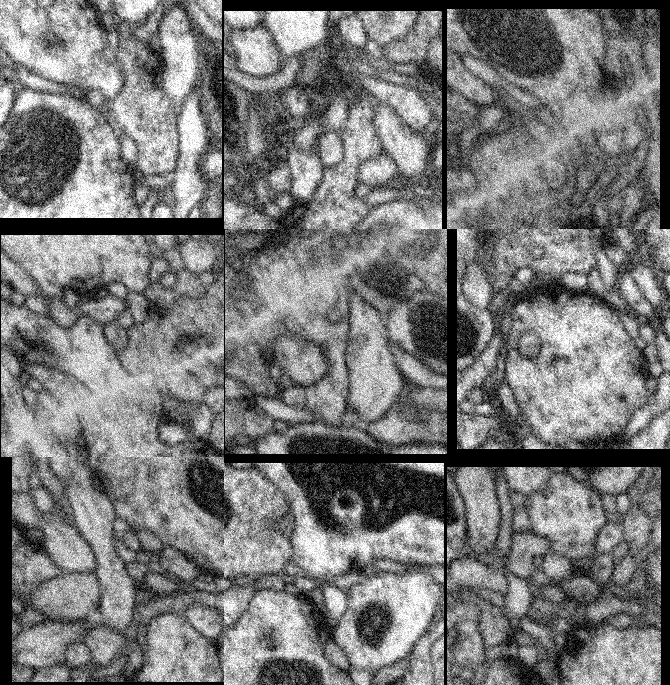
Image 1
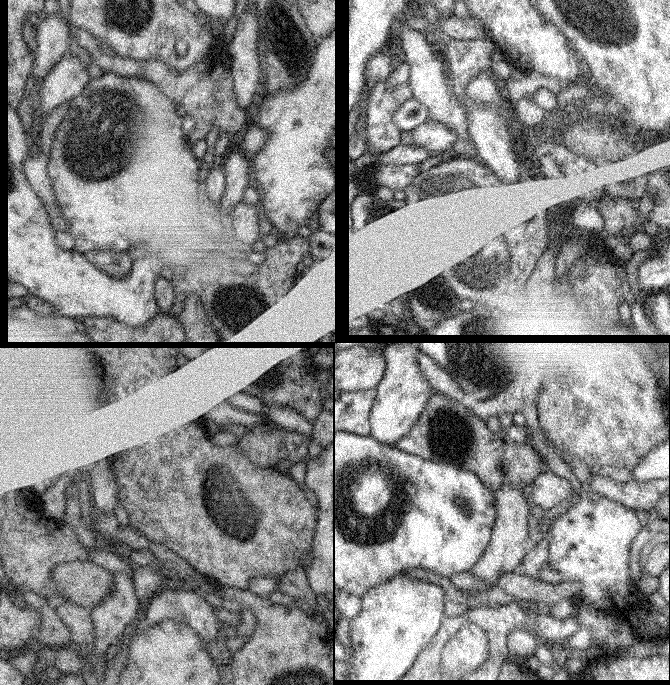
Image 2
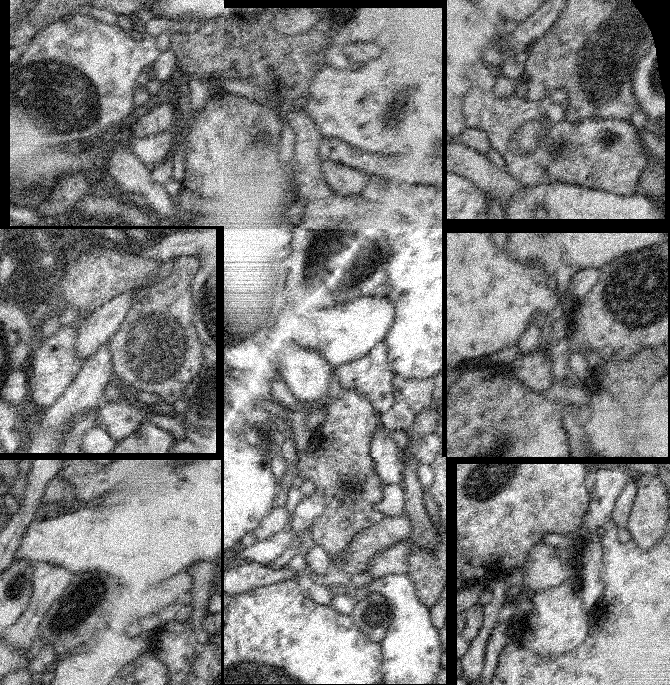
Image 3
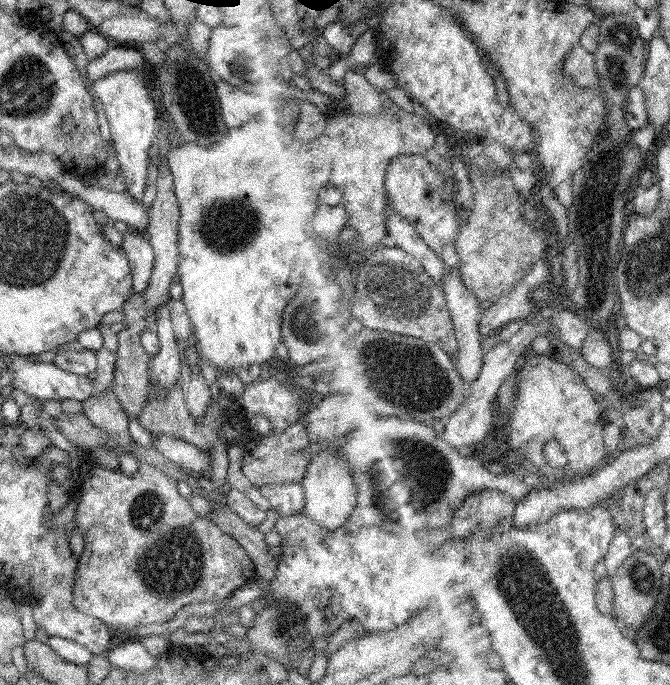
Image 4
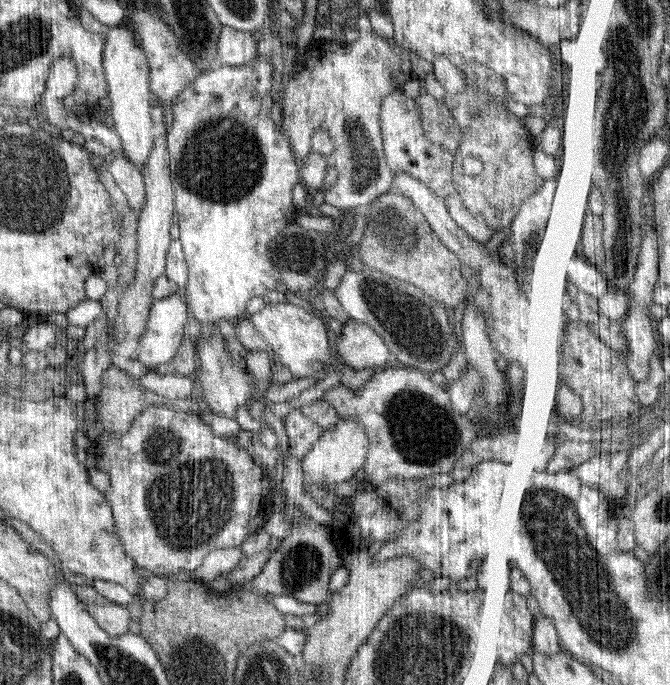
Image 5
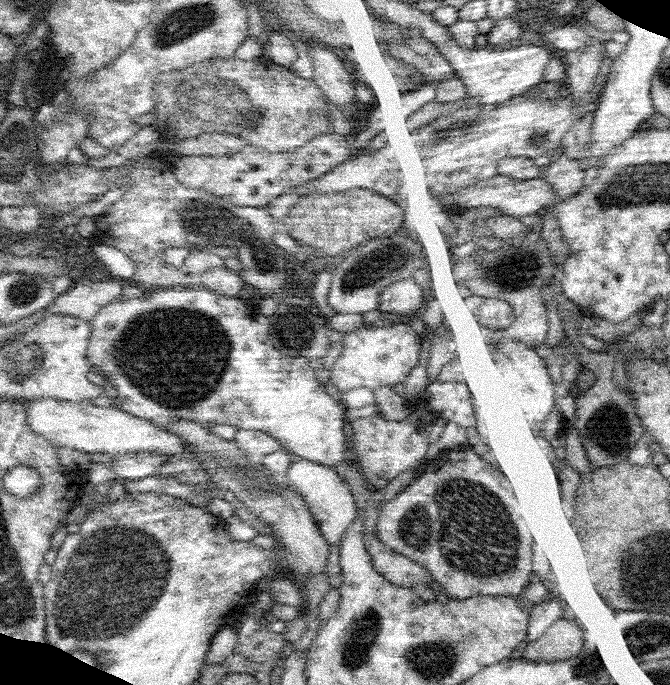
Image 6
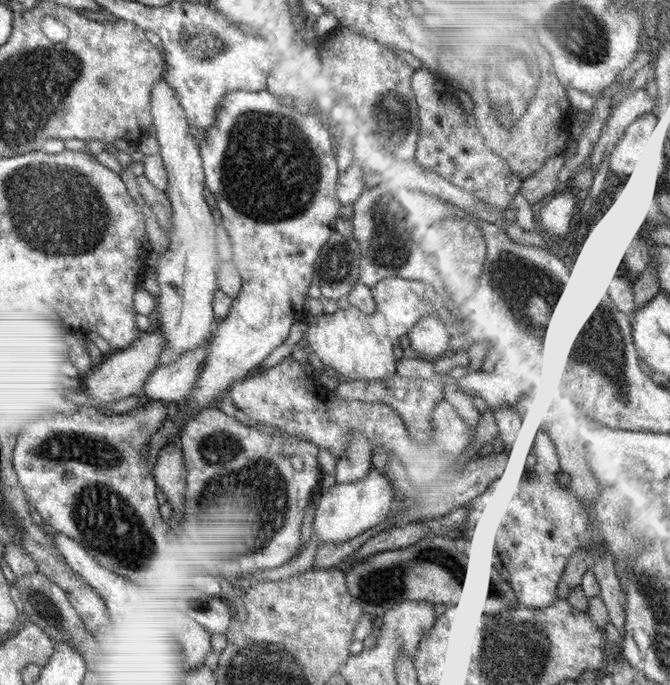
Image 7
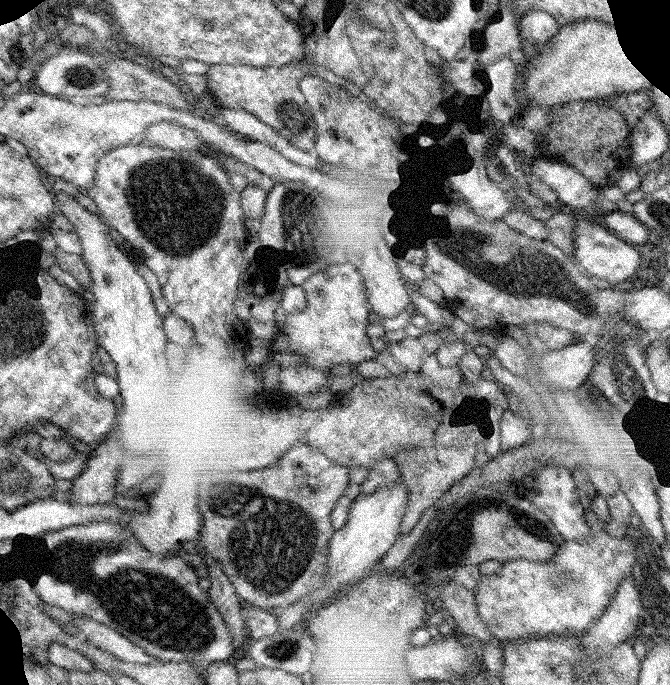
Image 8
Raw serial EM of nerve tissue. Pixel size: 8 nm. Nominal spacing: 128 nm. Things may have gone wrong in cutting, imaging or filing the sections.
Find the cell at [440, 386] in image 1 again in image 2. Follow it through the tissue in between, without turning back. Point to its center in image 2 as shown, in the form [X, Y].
[442, 383]

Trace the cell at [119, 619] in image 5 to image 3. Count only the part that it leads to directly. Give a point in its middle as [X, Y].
[648, 515]

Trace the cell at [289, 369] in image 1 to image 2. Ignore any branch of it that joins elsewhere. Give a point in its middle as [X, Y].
[359, 369]

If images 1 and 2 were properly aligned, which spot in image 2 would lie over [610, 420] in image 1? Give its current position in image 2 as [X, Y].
[632, 466]

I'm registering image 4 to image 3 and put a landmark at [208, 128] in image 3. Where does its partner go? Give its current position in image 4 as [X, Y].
[579, 394]

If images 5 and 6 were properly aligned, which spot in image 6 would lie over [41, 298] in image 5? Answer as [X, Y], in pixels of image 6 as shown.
[230, 592]

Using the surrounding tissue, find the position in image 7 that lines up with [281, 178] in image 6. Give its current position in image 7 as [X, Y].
[463, 172]

